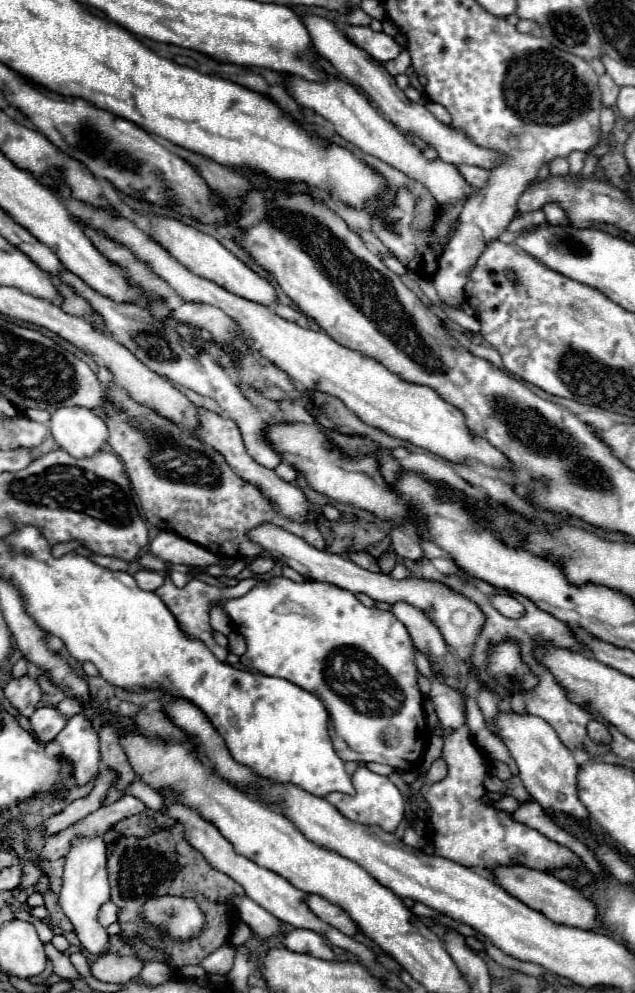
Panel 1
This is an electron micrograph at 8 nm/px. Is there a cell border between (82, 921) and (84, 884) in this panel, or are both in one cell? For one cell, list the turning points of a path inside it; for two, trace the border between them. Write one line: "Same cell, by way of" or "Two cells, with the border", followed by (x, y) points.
Same cell, by way of (85, 903)

